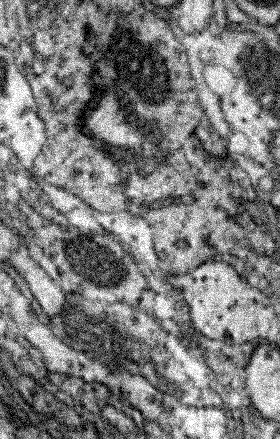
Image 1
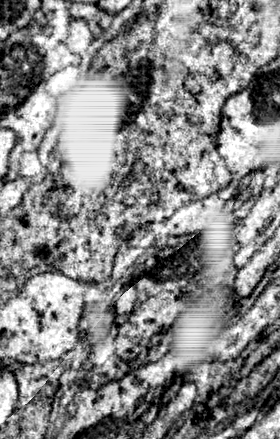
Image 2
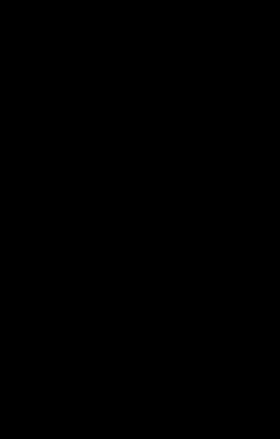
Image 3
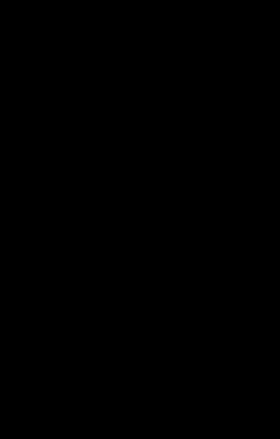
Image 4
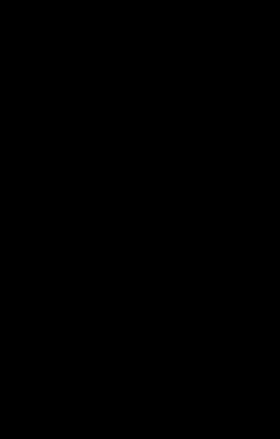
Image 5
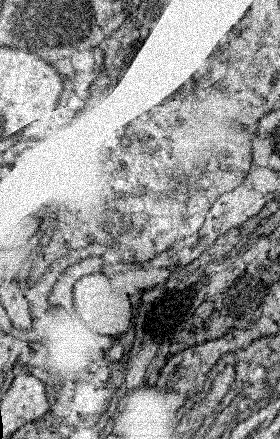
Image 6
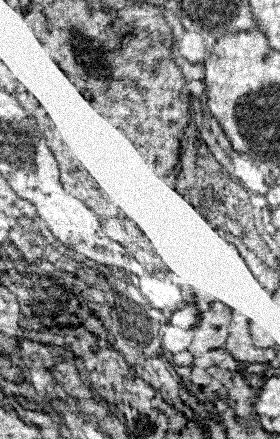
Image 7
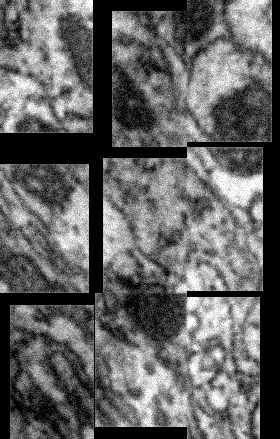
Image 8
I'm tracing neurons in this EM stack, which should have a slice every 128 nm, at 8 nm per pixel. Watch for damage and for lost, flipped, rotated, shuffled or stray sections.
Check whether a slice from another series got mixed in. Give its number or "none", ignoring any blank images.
none

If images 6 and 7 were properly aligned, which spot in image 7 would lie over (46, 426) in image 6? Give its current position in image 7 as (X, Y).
(258, 423)

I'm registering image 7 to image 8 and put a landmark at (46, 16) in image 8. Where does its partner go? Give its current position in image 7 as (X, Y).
(48, 11)

